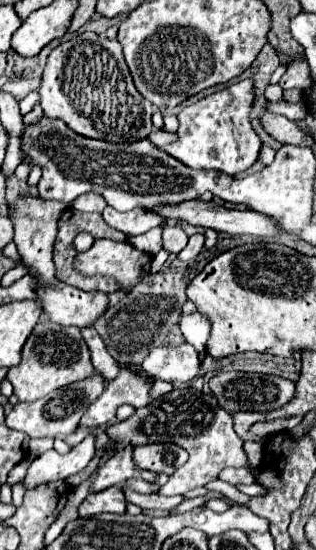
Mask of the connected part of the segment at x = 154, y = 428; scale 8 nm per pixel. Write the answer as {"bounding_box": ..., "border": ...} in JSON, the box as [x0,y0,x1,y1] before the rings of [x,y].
{"bounding_box":[107,387,259,495],"border":[[[193,387],[173,389],[161,399],[151,401],[151,405],[141,407],[133,417],[107,427],[111,439],[109,445],[145,445],[145,443],[175,443],[189,451],[189,459],[176,470],[177,477],[159,489],[159,495],[185,495],[195,487],[203,487],[219,479],[219,473],[227,467],[247,467],[253,475],[259,475],[257,467],[249,467],[247,455],[243,451],[243,441],[233,429],[233,417],[217,405],[217,399],[211,393],[197,391]]]}

